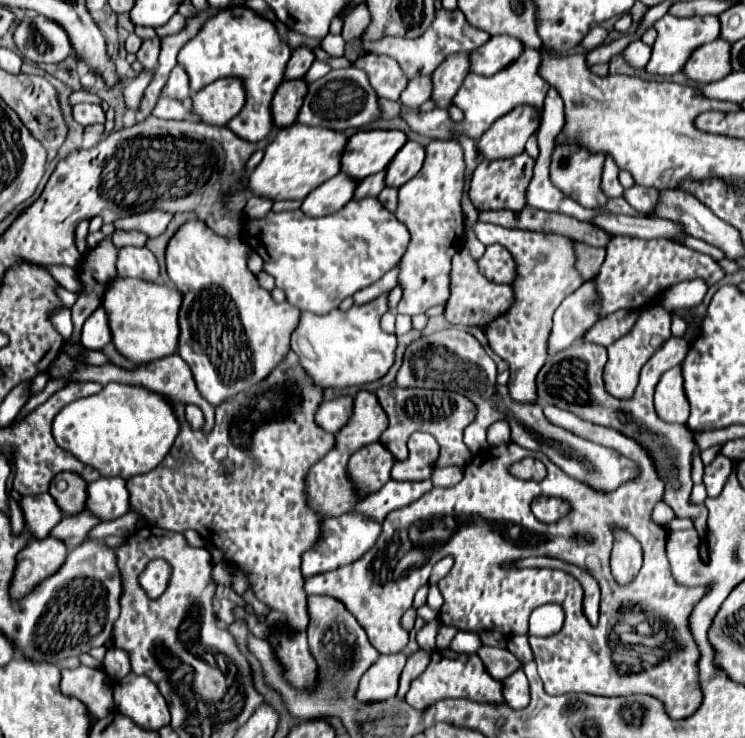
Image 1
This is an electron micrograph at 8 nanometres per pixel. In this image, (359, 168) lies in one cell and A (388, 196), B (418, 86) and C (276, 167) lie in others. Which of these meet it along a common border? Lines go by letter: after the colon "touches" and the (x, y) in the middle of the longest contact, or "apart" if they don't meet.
A: apart
B: apart
C: touches (341, 155)

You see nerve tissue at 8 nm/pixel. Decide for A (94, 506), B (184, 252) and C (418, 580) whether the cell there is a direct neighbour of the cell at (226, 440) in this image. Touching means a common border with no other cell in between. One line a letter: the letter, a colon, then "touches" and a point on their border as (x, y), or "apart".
A: touches (128, 494)
B: touches (255, 384)
C: touches (303, 586)

